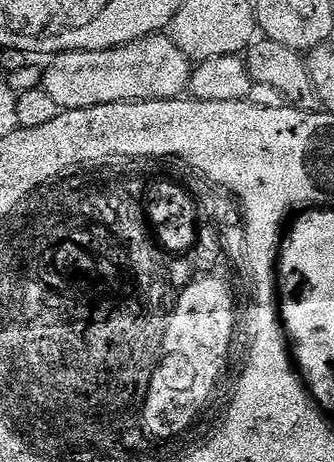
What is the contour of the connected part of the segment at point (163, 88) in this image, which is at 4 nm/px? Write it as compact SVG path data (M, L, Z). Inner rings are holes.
M169 35L141 37L118 49L59 53L50 61L43 69L43 88L62 111L124 101L176 101L188 90L191 72L189 57Z

